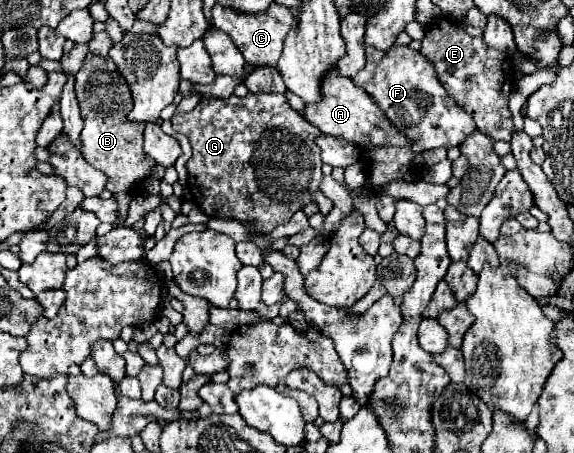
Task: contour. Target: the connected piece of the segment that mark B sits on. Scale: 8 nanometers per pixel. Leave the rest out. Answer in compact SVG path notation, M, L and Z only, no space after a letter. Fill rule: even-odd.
M105 31L95 33L91 41L93 49L89 49L85 57L85 61L89 61L89 69L79 69L79 73L75 75L75 93L81 107L81 117L85 121L85 127L81 131L83 157L89 165L101 169L107 175L107 189L115 193L115 199L119 203L117 223L123 223L129 209L129 199L135 195L135 187L149 177L155 161L149 159L141 149L143 125L127 119L133 101L125 79L117 73L115 63L109 57L113 41Z

